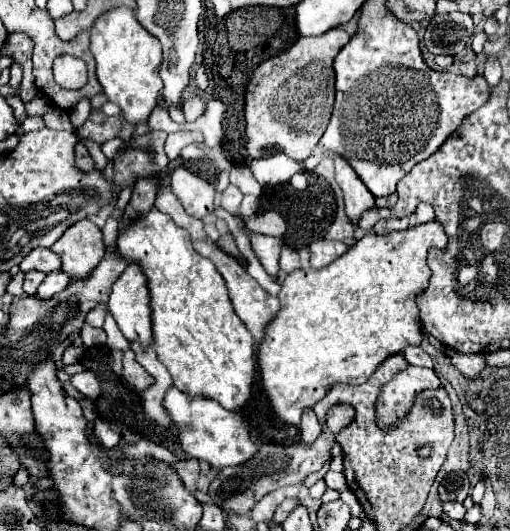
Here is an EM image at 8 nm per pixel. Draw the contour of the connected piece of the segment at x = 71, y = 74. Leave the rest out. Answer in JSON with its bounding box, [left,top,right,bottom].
[53,55,88,89]

